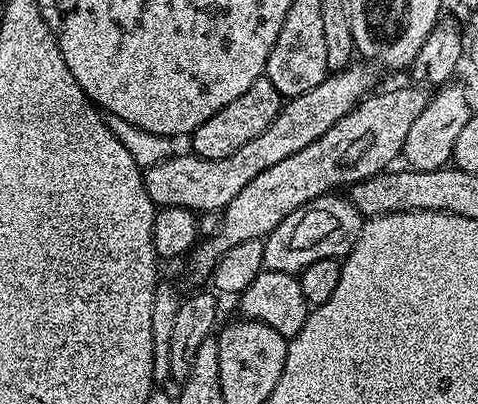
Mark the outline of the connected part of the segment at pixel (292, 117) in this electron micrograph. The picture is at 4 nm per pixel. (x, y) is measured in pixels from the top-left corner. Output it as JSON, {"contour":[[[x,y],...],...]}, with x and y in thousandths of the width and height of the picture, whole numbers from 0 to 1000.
{"contour":[[[738,151],[713,176],[695,178],[676,203],[659,210],[659,220],[642,220],[642,230],[603,248],[575,300],[567,300],[567,309],[550,319],[550,329],[542,329],[542,339],[531,339],[517,349],[517,359],[492,369],[483,389],[427,394],[402,379],[364,379],[354,391],[301,416],[308,488],[316,488],[328,512],[381,512],[414,527],[469,525],[473,507],[492,498],[496,480],[527,443],[542,438],[550,418],[567,418],[567,408],[609,389],[609,379],[642,369],[642,359],[651,359],[651,349],[667,349],[667,339],[676,339],[676,329],[684,329],[684,319],[692,319],[701,300],[726,290],[726,280],[734,280],[734,270],[778,218],[772,215],[780,205],[778,173],[782,168],[762,153]]]}

